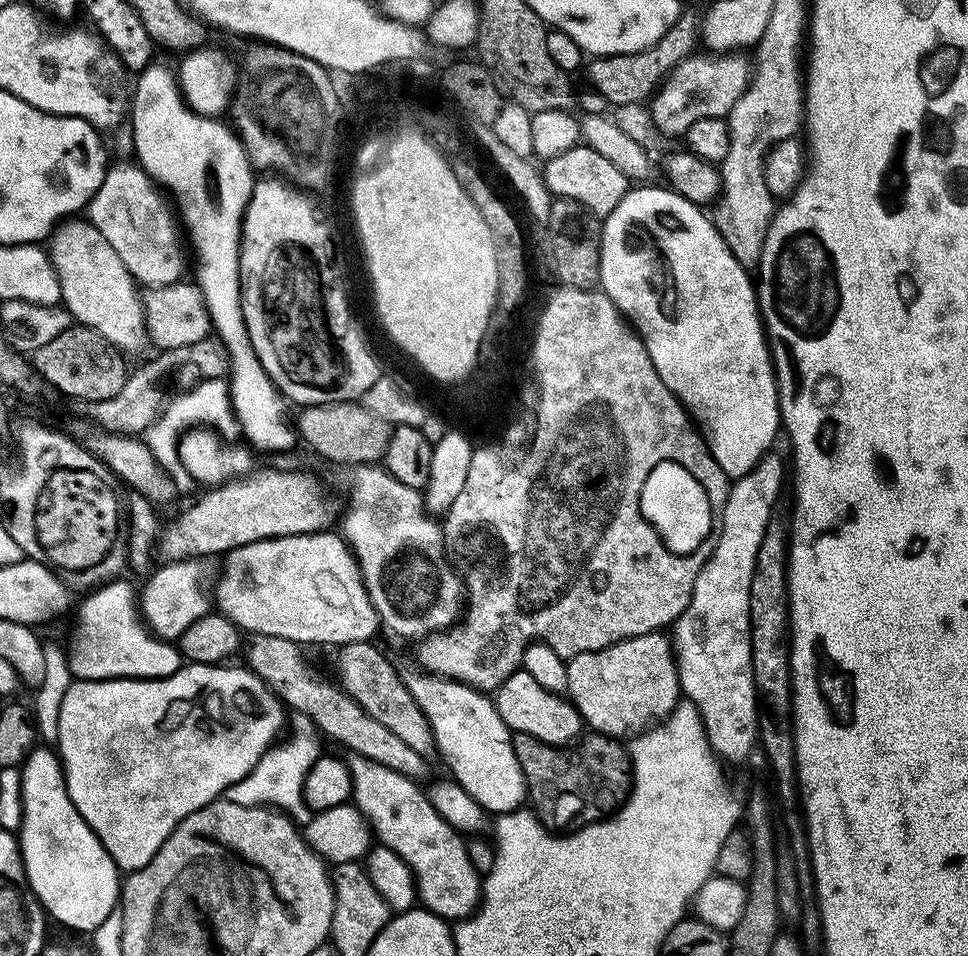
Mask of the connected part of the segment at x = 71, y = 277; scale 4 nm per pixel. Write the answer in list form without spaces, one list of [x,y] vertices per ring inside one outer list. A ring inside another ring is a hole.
[[[68,218],[57,224],[47,241],[46,251],[56,271],[62,306],[72,315],[77,325],[92,328],[102,334],[102,338],[106,338],[106,342],[110,342],[121,354],[140,352],[144,344],[146,348],[148,326],[141,289],[133,280],[130,270],[126,270],[122,258],[114,254],[114,246],[110,246],[110,242],[106,242],[102,234],[98,234],[98,230],[87,218]]]

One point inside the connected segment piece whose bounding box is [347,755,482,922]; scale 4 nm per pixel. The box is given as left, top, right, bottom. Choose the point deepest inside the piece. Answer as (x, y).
(404, 819)

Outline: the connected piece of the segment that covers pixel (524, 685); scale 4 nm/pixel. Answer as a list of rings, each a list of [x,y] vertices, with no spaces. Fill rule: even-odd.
[[[517,670],[509,674],[495,689],[494,703],[502,722],[512,732],[530,734],[530,738],[557,746],[571,745],[581,735],[582,719],[570,699],[546,690],[546,686],[538,686],[538,682],[534,682],[526,671]]]

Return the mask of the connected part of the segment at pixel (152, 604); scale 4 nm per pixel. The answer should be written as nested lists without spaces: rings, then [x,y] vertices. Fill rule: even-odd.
[[[200,558],[164,562],[143,581],[144,589],[141,587],[138,592],[138,611],[154,636],[169,642],[179,641],[186,626],[194,626],[198,618],[208,615],[210,596],[204,593],[204,564]]]

